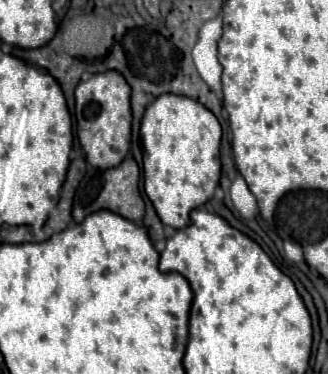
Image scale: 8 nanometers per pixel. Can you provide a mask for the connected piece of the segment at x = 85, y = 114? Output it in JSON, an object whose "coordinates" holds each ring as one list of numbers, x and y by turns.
{"coordinates":[[117,71,91,75,87,81,79,83,75,89,77,137,85,151,87,163,101,171,109,167,117,167,129,151,129,139,131,139,129,95,131,95,131,89]]}

